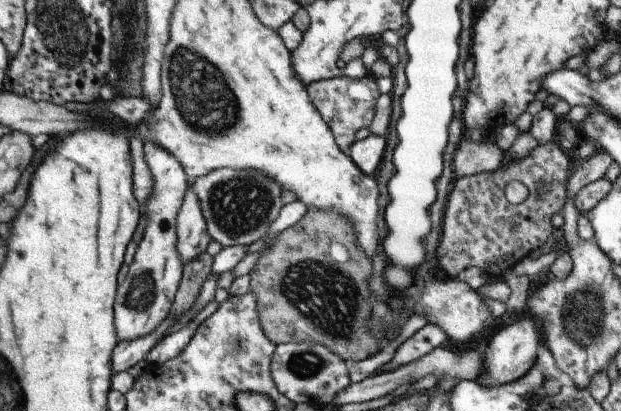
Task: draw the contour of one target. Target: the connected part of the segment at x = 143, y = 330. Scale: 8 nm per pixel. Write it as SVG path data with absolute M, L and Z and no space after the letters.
M143 144L143 158L153 174L153 190L146 205L143 205L147 223L143 237L136 245L127 276L117 292L118 343L147 336L169 316L171 303L182 275L182 264L177 254L176 215L180 210L189 179L178 160L159 145Z

